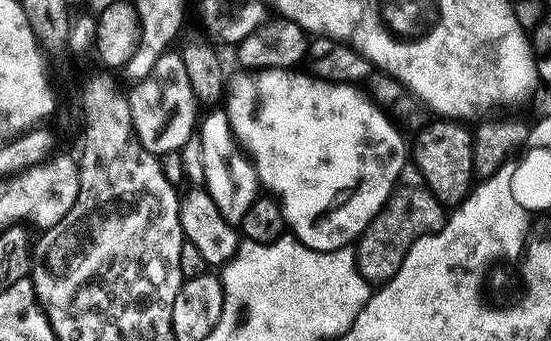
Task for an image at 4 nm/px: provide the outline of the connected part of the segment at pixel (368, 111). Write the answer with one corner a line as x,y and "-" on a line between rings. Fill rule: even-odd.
303,69
244,70
239,74
243,75
230,76
225,87
231,131
255,164
260,184
278,199
290,234
314,251
352,246
387,204
401,169
409,162
404,132
358,86
316,79

